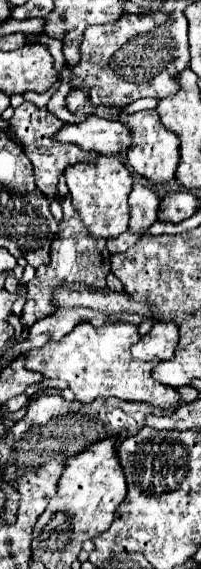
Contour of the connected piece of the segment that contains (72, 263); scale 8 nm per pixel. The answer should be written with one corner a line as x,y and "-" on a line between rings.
67,196
63,200
63,220
59,222
59,232
51,244
51,262
47,266
39,266
35,272
35,278
27,284
27,302
23,308
23,314
19,316
23,326
33,326
37,320
49,316
55,312
55,300
53,300
53,290
61,284
67,282
77,282
77,284
87,284
87,286
95,286
99,290
105,290
105,278
111,272
109,270
109,252
105,248
105,240
95,242
95,238
91,238
87,234
87,230
83,230
83,224
79,222
79,214
75,214
71,198

